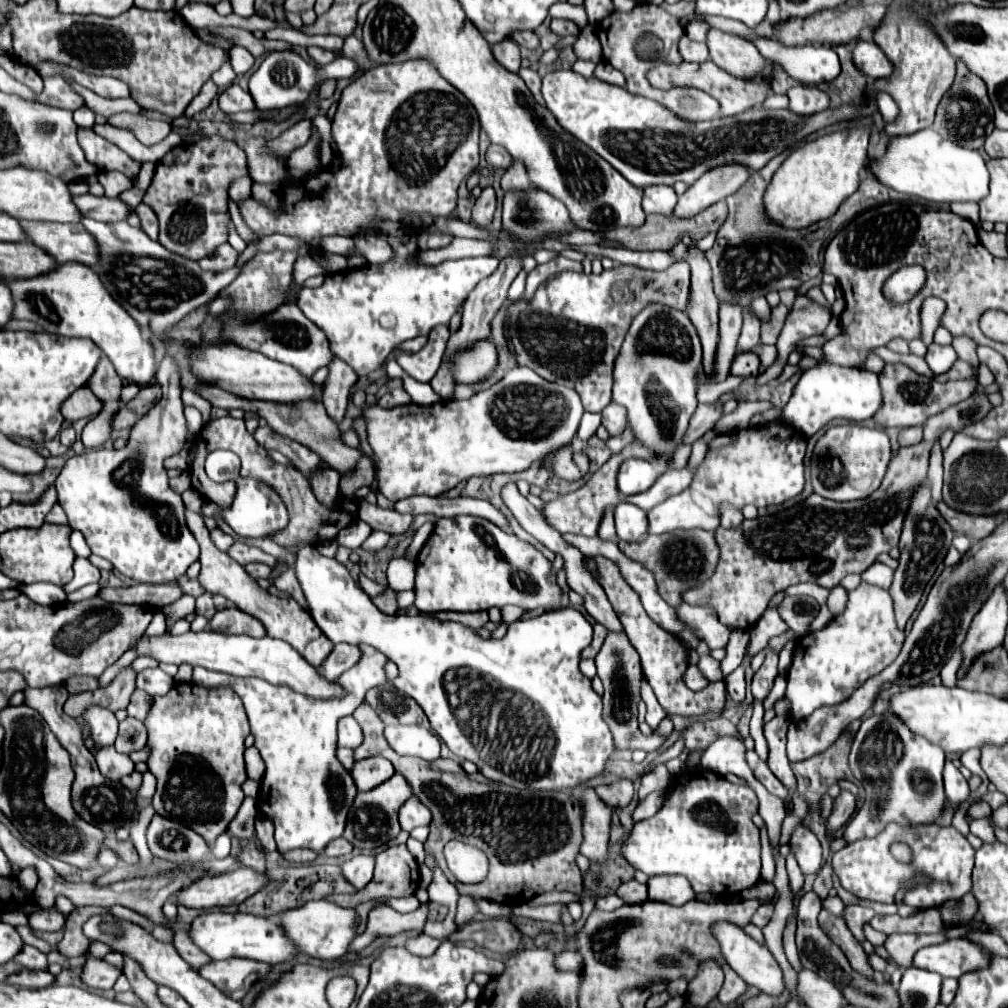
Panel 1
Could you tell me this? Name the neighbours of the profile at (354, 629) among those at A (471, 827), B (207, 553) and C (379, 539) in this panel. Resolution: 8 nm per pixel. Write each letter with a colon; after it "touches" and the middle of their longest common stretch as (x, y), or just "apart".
A: touches (520, 786)
B: touches (319, 628)
C: apart

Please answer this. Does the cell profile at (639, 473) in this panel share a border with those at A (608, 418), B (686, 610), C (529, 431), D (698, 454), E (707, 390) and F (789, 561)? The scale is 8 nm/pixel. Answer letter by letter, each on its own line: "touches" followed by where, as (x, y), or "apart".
A: apart
B: apart
C: apart
D: apart
E: apart
F: apart

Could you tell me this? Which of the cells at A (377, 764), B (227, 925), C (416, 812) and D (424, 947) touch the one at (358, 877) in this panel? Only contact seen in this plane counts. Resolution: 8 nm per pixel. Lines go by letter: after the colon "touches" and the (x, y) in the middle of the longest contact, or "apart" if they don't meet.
A: apart
B: apart
C: apart
D: apart

